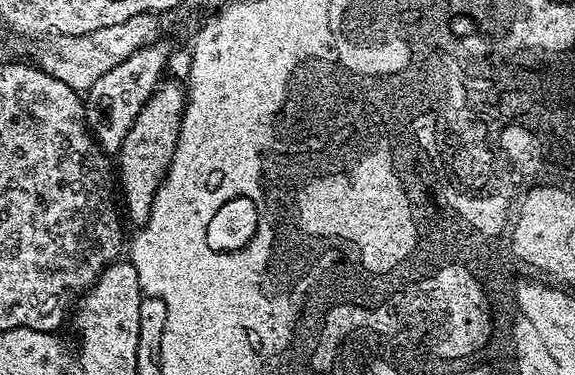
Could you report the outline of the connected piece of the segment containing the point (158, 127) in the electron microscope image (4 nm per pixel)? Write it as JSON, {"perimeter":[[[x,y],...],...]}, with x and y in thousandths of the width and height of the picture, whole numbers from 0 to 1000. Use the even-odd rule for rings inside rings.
{"perimeter":[[[282,219],[263,251],[256,275],[242,293],[242,309],[221,347],[221,368],[214,368],[214,389],[207,408],[210,459],[207,448],[207,501],[217,509],[214,544],[224,552],[224,576],[233,600],[250,600],[252,589],[268,573],[266,541],[277,496],[287,480],[287,459],[308,397],[308,371],[315,344],[315,317],[322,301],[325,245],[308,224]]]}

